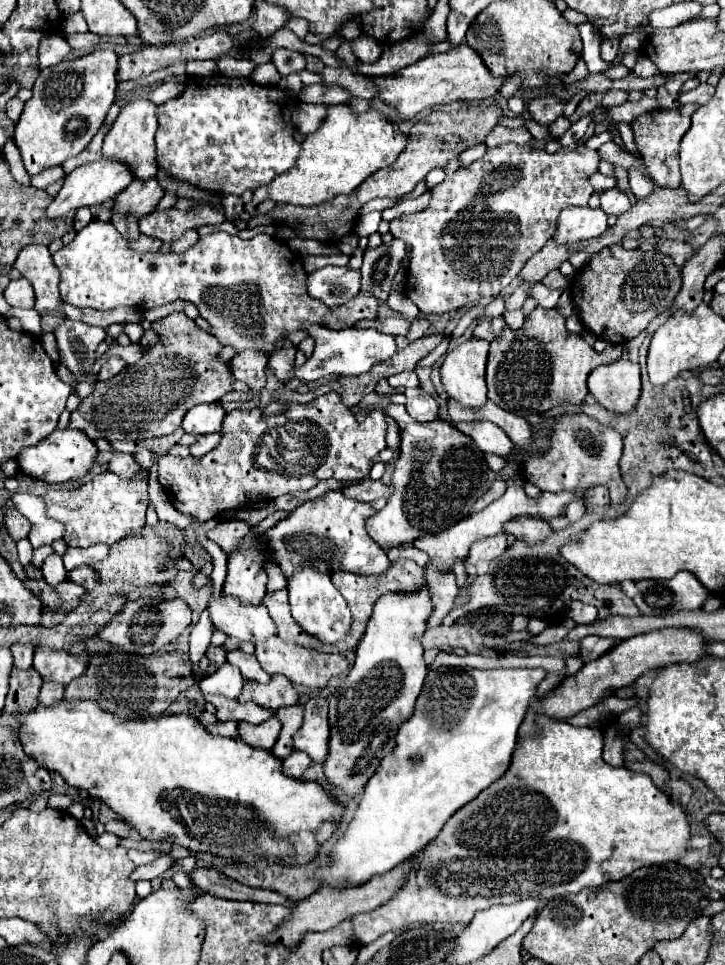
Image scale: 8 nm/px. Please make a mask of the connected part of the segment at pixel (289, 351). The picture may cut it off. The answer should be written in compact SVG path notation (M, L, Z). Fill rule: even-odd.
M286 346L286 348L282 348L282 352L274 352L274 356L270 356L268 368L274 372L274 376L280 382L286 382L292 376L292 370L294 370L294 354L296 354L296 350Z

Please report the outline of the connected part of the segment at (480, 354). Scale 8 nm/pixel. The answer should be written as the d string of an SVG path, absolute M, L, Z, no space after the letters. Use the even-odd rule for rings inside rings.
M466 340L450 350L440 366L440 380L448 398L464 408L486 404L486 358L490 344L484 340Z

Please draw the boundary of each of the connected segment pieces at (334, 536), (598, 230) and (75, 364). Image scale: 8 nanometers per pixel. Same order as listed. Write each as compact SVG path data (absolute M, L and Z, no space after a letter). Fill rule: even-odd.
M330 490L316 500L304 502L264 532L262 540L266 546L266 556L270 562L280 566L286 578L290 578L294 568L300 566L312 566L324 574L332 574L336 570L354 572L360 576L384 574L390 568L390 560L366 532L366 520L374 512L376 510L370 504L346 498L340 490Z
M590 206L566 208L558 216L558 226L552 240L558 244L580 242L604 234L606 228L608 224L606 224L604 210L592 210Z
M66 320L56 328L60 364L64 364L76 382L74 394L84 400L94 392L98 376L92 374L96 362L96 348L104 340L106 330L100 326L90 326L84 322Z

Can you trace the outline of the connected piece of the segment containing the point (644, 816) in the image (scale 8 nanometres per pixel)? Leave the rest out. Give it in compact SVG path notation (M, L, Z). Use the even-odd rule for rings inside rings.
M538 716L536 720L538 728L540 728L540 736L534 738L524 738L512 756L512 764L506 770L504 776L500 776L496 782L492 782L478 798L474 798L472 802L468 802L466 806L462 806L442 828L442 832L424 848L420 850L418 856L414 856L414 868L406 880L406 884L392 896L392 900L388 900L386 904L364 912L364 914L356 914L352 916L352 924L354 924L354 944L370 944L376 938L380 938L382 934L396 930L396 928L406 928L410 924L432 924L432 922L464 922L468 924L476 912L486 910L494 904L512 904L518 902L522 898L540 898L540 900L550 900L556 896L564 896L570 892L580 892L582 888L596 888L602 886L610 880L622 880L624 876L632 874L638 868L644 866L654 866L654 864L666 864L666 862L678 862L686 852L688 852L688 842L690 842L690 828L688 828L688 812L674 802L670 796L666 796L660 788L654 786L654 782L650 780L648 774L642 772L630 772L626 768L612 768L610 764L606 764L602 760L602 742L604 742L604 734L600 728L590 728L590 726L572 726L568 722L558 722L552 720L548 716Z

